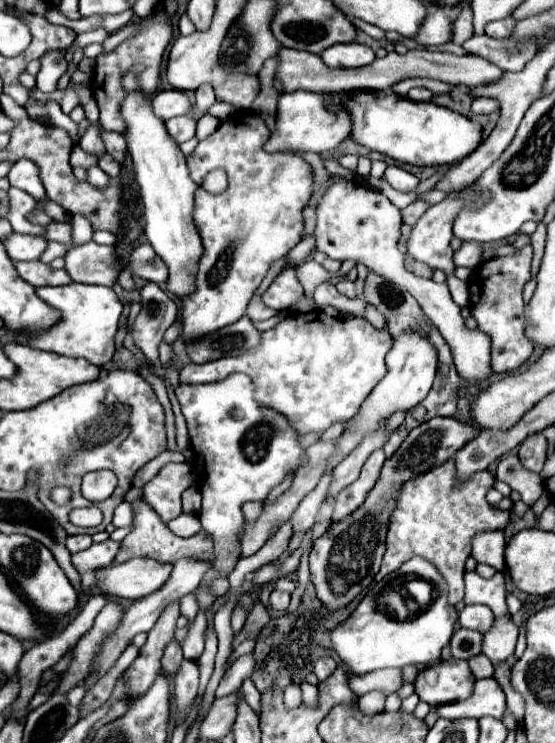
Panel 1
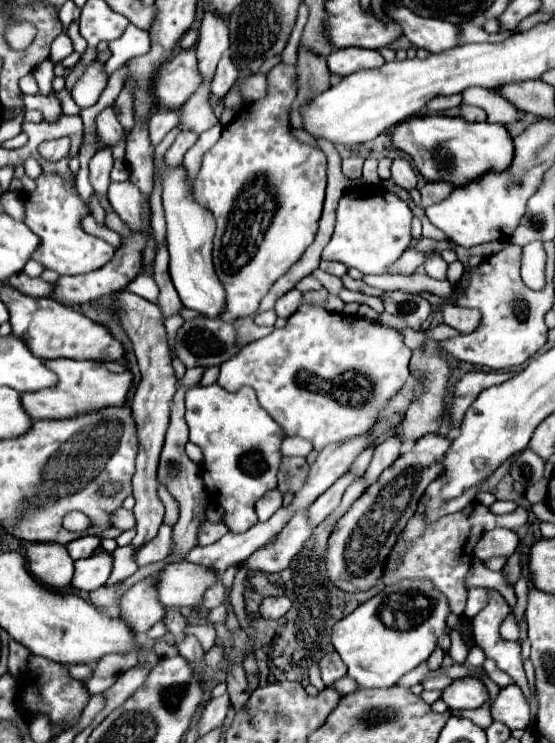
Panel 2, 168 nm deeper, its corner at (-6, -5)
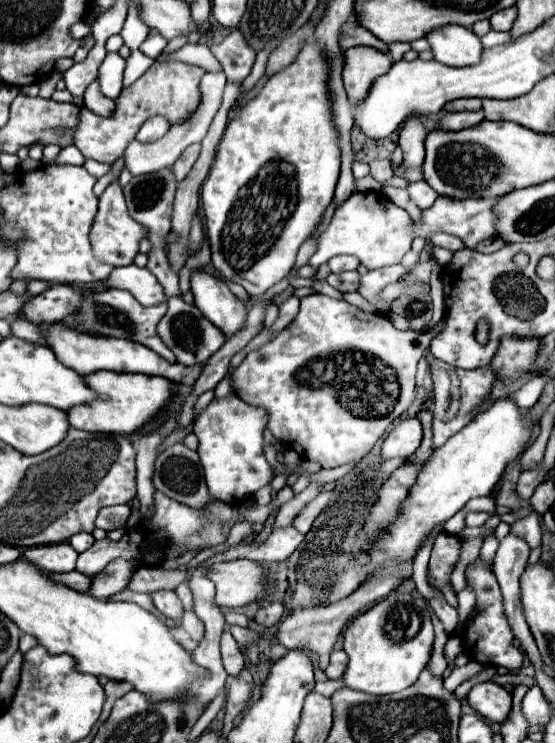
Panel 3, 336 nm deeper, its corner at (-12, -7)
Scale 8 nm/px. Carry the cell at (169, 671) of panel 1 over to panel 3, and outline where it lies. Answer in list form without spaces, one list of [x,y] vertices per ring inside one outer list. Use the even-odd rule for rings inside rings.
[[[156,591],[152,595],[152,599],[154,599],[156,609],[164,617],[180,621],[180,613],[184,613],[184,607],[182,607],[182,603],[180,603],[180,599],[178,599],[178,595],[174,591]]]

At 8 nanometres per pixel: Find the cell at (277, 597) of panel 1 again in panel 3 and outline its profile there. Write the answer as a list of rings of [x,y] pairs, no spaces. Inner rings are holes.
[[[274,599],[254,615],[254,621],[262,627],[272,627],[282,619],[282,615],[284,615],[284,605],[282,605],[282,601]]]

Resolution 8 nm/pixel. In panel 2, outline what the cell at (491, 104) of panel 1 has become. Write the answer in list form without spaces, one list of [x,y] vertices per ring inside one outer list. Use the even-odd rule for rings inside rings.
[[[460,105],[460,117],[462,119],[466,119],[466,121],[486,121],[486,113],[484,111],[480,111],[478,107],[474,107],[474,105]]]

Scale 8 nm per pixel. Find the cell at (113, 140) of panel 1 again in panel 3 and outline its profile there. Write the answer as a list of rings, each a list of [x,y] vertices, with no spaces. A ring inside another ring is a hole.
[[[94,81],[88,89],[86,89],[86,99],[84,99],[84,103],[86,103],[86,107],[92,111],[92,113],[96,113],[96,115],[112,115],[112,111],[114,111],[114,101],[112,99],[108,99],[108,97],[104,97],[102,93],[100,93],[100,89],[98,89],[98,81]]]

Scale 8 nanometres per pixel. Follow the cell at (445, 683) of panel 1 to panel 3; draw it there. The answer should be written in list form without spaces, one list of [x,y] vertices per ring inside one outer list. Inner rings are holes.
[[[486,681],[486,683],[478,683],[470,689],[468,703],[482,717],[486,717],[494,723],[500,723],[510,713],[512,695],[504,687],[492,683],[492,681]]]

